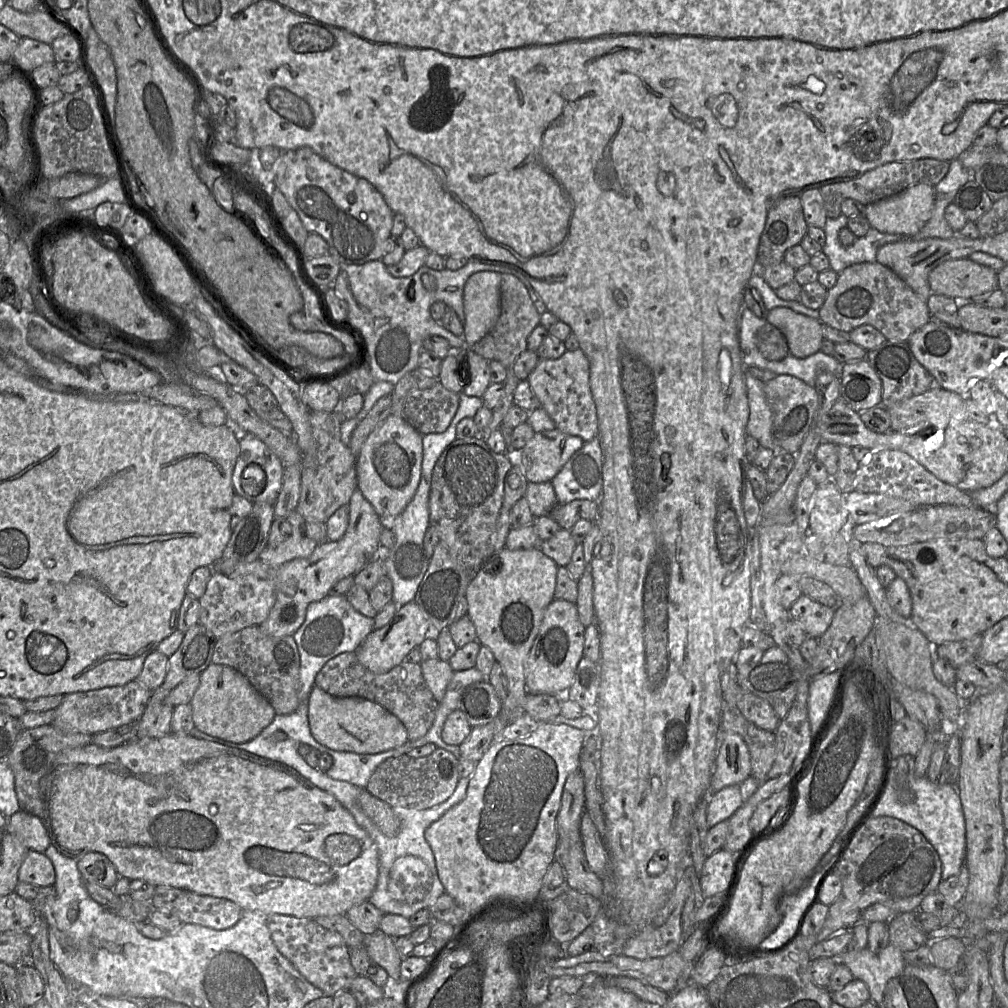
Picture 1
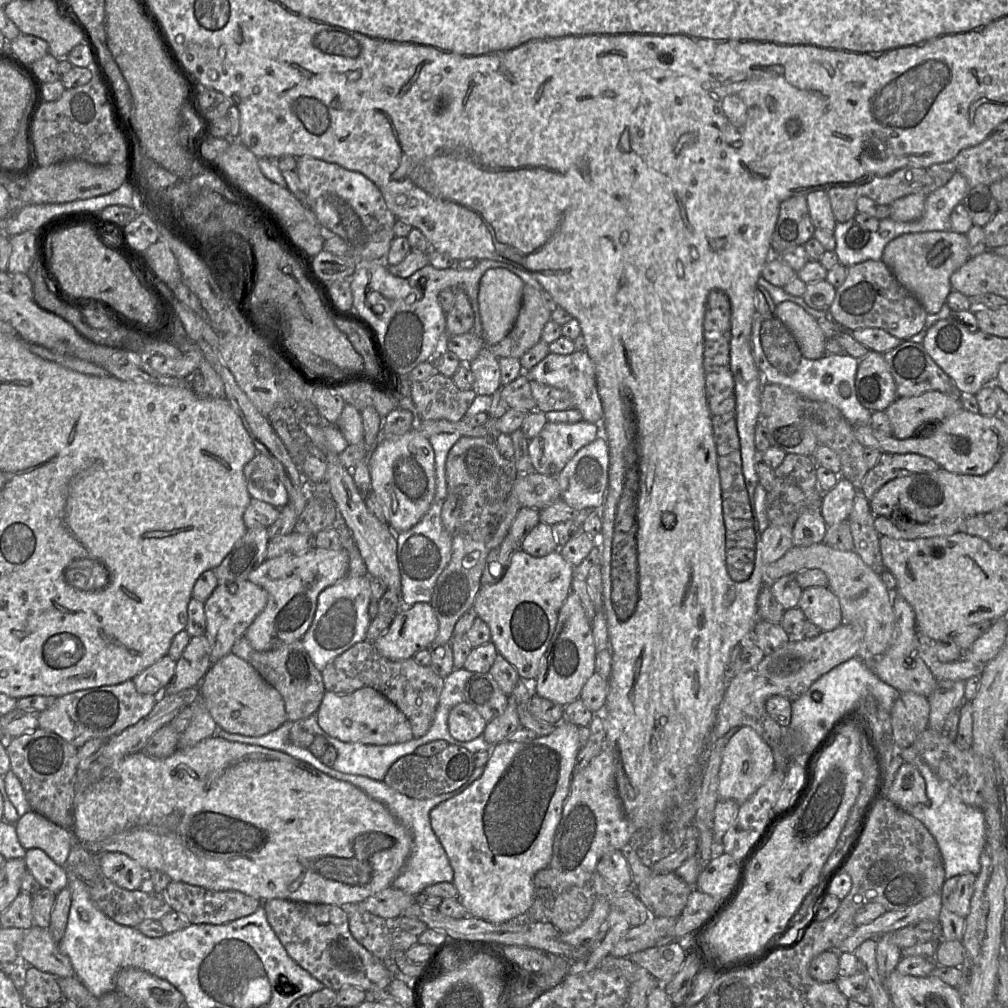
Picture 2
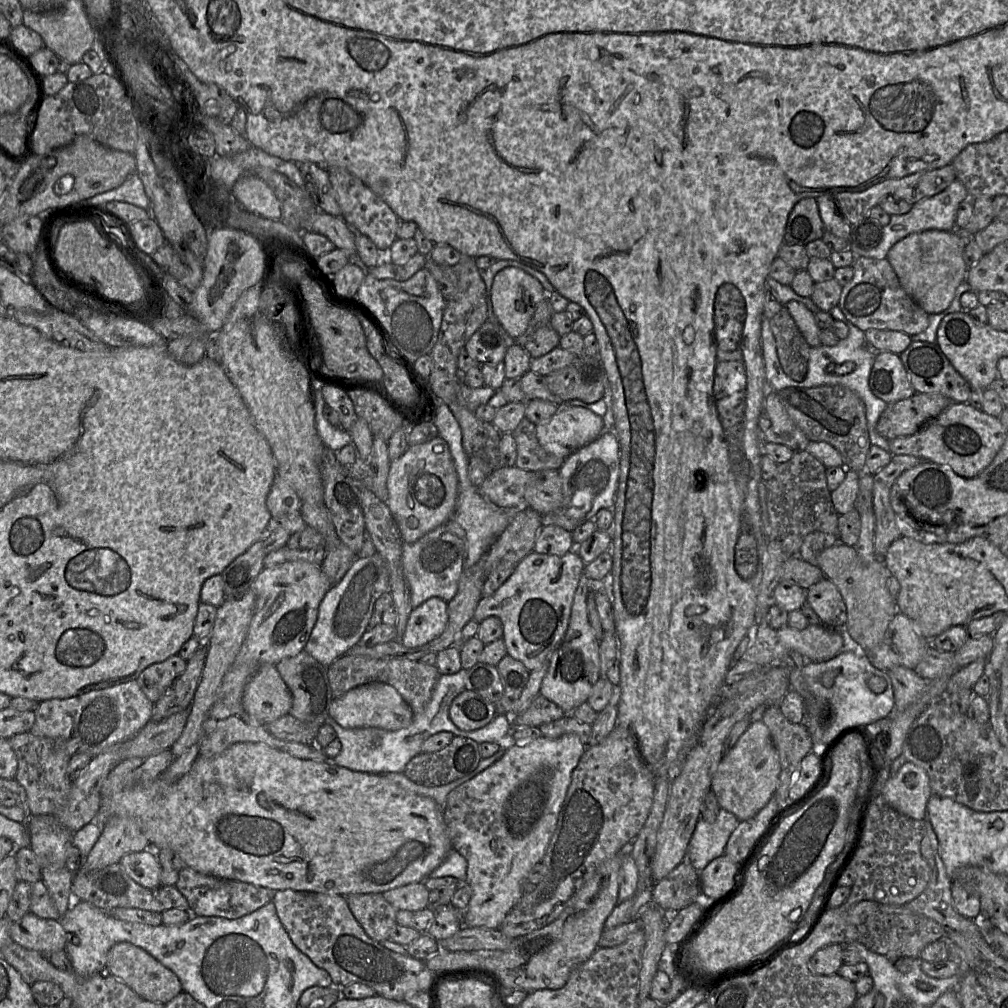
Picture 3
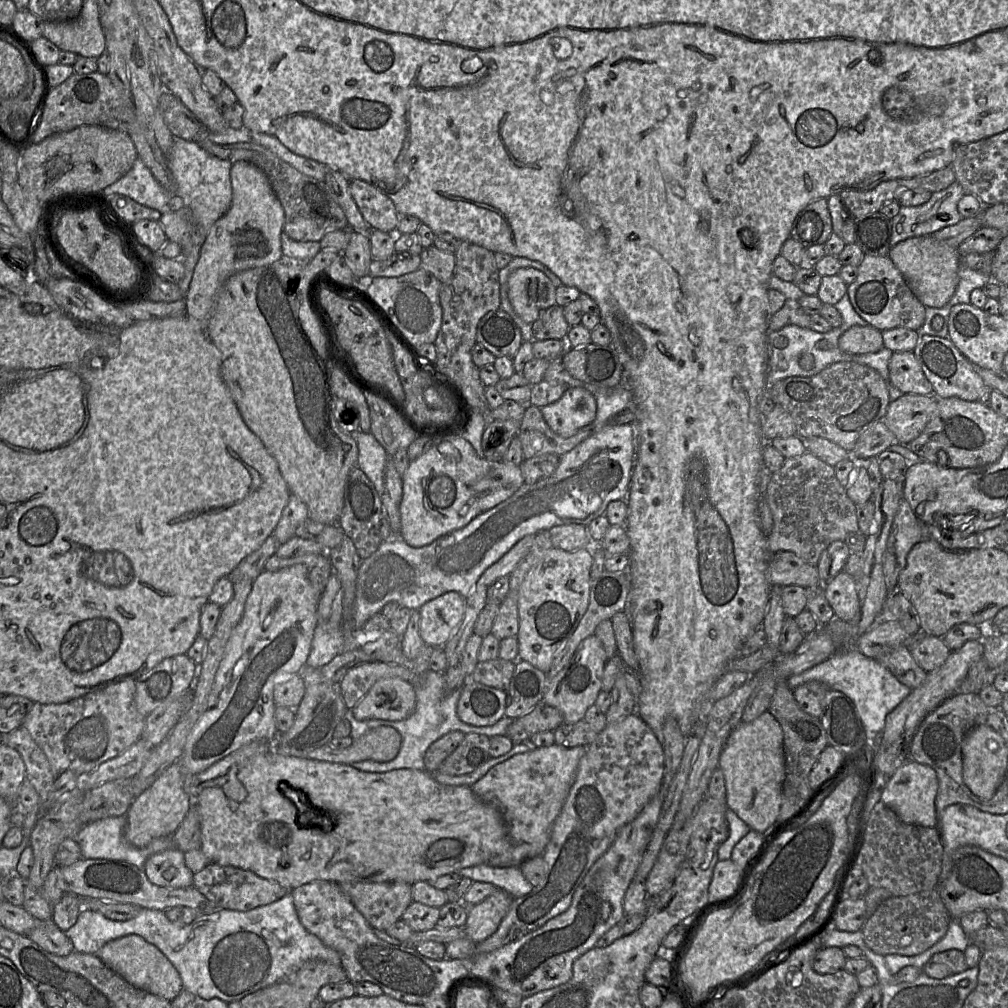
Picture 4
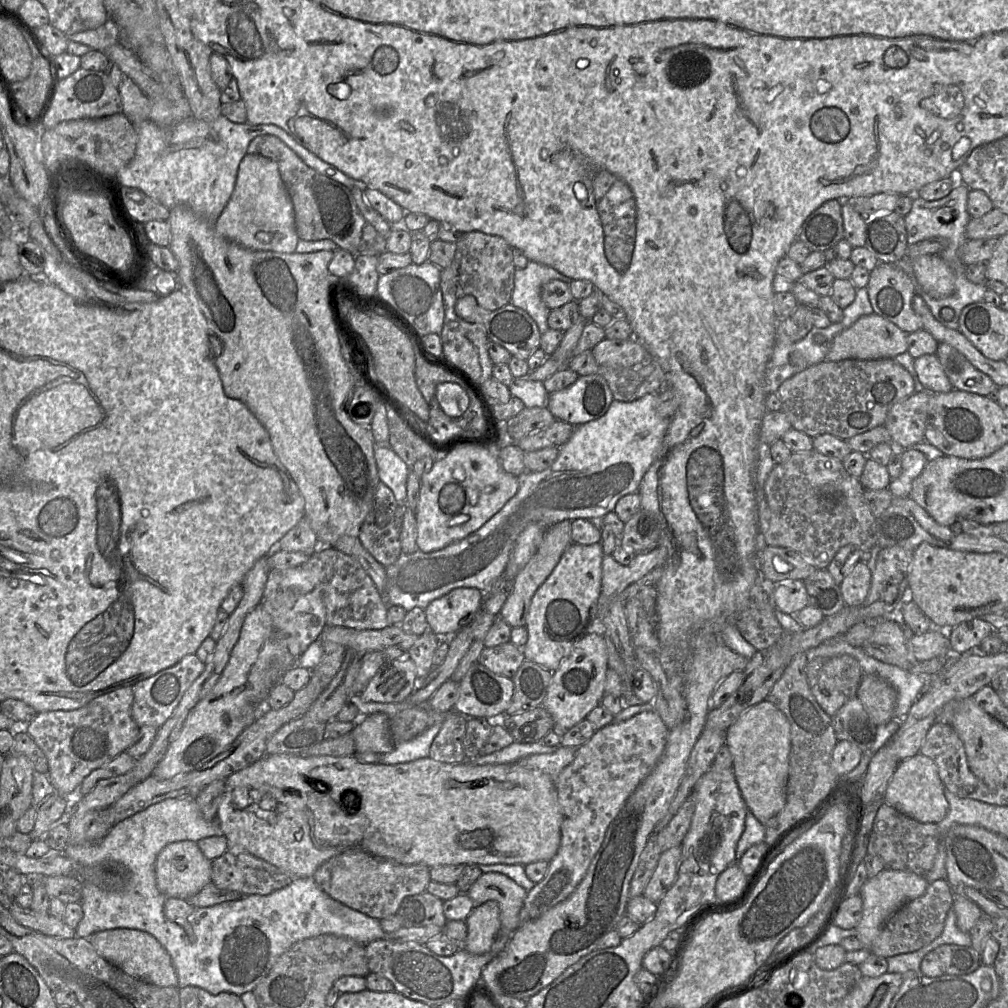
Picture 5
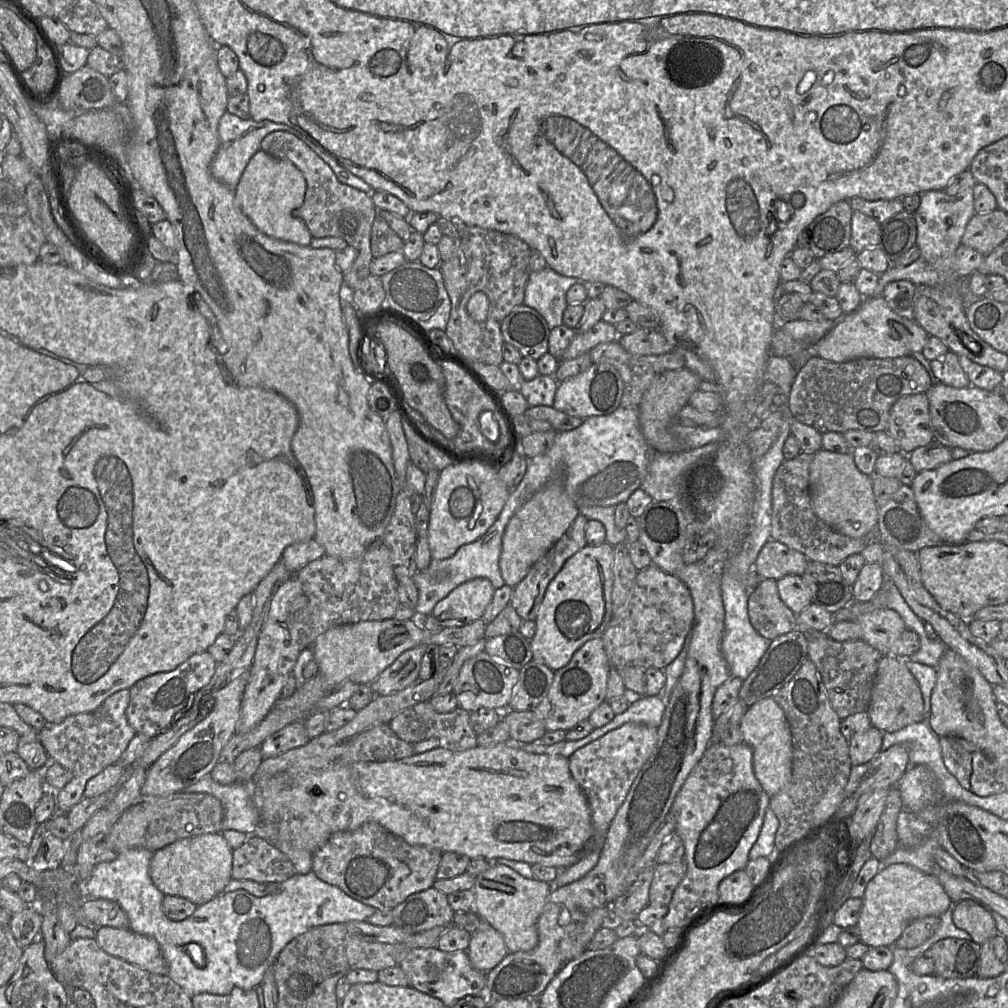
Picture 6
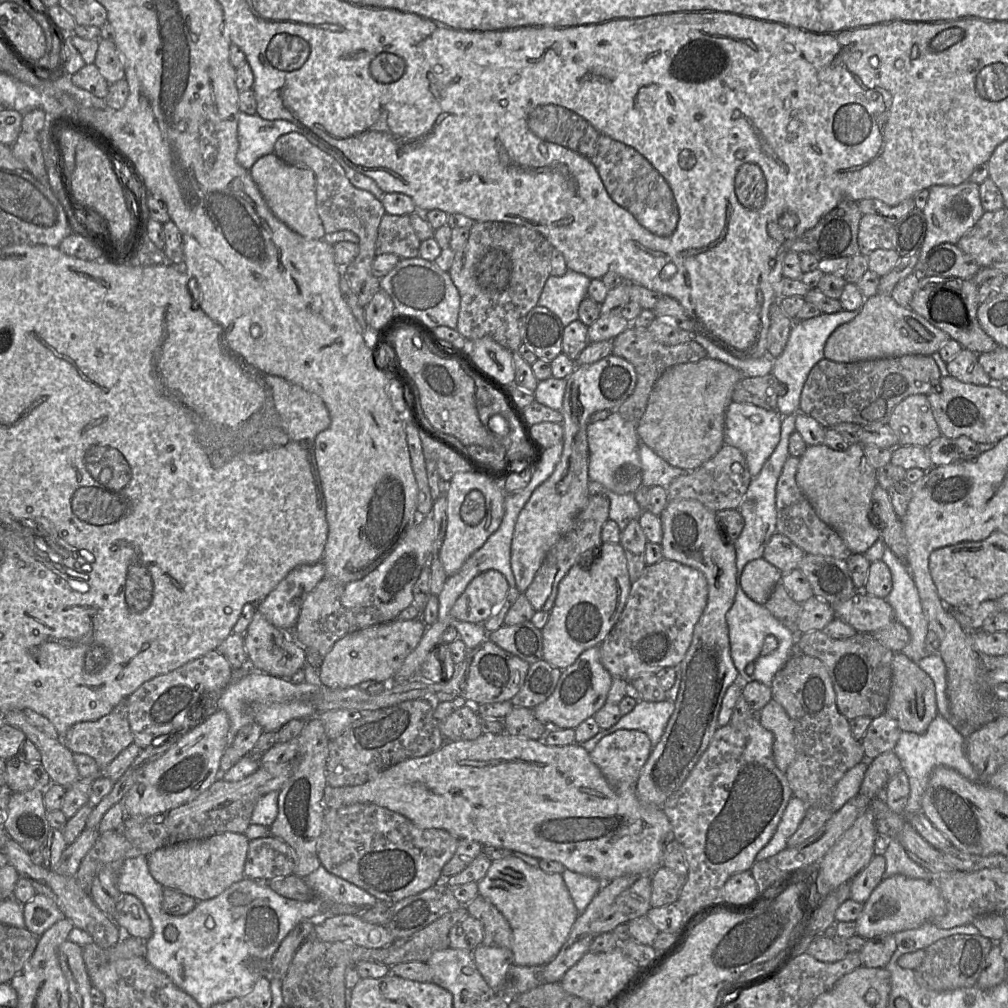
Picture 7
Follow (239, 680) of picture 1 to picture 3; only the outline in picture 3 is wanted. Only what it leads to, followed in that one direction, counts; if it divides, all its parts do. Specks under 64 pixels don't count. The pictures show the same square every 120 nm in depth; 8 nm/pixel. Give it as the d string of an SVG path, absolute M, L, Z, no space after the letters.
M264 664L247 682L242 704L250 718L267 726L289 713L292 694L276 666Z

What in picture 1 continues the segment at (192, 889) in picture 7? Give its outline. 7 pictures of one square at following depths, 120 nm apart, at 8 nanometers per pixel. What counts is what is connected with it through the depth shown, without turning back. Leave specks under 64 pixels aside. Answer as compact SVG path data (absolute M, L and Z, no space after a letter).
M88 853L78 862L84 883L95 884L113 891L121 878L113 863L103 854Z

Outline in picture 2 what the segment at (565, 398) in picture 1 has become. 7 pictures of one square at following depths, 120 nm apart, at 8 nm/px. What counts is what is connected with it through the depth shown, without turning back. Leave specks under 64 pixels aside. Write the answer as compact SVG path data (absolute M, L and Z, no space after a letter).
M574 351L568 355L549 353L538 364L526 373L529 380L555 387L569 392L572 396L574 407L582 415L582 420L600 424L602 433L603 406L598 393L594 364L587 351Z

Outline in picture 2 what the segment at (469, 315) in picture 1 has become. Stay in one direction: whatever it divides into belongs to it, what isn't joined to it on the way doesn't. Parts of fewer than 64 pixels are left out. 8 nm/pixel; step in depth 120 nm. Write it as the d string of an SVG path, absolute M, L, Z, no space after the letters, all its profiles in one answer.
M505 268L488 269L480 279L478 307L481 318L482 338L486 346L503 340L513 328L522 303L523 280Z

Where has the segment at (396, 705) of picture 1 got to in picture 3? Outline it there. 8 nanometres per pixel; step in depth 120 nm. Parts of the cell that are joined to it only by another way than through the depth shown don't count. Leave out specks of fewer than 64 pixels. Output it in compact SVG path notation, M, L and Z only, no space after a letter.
M344 654L327 667L327 675L334 698L344 695L354 687L372 682L382 682L393 686L409 705L413 714L416 714L422 712L430 701L441 674L435 666L423 664L419 660L369 658Z

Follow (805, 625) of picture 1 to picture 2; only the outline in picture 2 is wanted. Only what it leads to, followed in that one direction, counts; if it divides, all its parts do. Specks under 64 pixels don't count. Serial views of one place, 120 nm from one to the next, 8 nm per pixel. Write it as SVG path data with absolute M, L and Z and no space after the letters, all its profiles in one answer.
M829 586L803 589L798 608L822 631L833 630L842 623L840 601Z

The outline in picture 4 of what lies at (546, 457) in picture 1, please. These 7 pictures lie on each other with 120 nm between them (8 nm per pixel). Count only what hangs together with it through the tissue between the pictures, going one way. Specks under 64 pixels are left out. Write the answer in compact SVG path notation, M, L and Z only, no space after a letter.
M585 387L568 388L557 402L541 408L544 420L557 435L568 438L594 423L597 403Z

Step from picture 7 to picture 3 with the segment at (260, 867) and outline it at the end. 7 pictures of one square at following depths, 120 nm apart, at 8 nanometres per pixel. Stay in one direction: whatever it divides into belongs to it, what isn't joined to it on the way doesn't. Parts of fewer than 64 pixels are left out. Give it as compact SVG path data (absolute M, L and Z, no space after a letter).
M184 867L178 872L175 887L187 900L191 916L226 919L237 919L257 910L271 902L277 892L245 882L202 874L189 867Z

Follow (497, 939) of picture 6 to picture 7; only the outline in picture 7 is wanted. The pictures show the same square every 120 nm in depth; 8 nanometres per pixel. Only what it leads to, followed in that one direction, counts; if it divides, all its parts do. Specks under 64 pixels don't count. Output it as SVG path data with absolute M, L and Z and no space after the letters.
M479 945L471 954L478 971L494 993L503 994L507 971L515 964L511 949Z

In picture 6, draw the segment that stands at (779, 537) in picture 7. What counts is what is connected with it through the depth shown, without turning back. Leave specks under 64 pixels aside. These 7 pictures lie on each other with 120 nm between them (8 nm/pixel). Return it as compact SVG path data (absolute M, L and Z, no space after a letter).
M769 539L756 558L754 571L760 579L778 581L787 575L802 576L808 562L803 553Z

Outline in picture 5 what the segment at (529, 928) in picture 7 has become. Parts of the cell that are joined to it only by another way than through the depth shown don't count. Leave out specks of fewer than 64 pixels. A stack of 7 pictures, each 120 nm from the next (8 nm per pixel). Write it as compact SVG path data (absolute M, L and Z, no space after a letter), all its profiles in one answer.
M496 872L483 873L467 892L474 907L491 900L498 903L503 934L513 934L519 928L519 914L527 894L511 878Z

